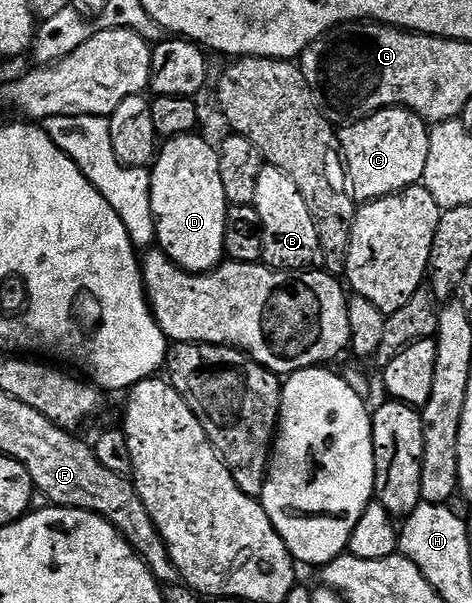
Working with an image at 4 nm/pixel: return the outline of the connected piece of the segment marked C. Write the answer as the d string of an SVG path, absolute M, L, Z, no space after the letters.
M392 106L389 110L377 110L364 120L337 131L342 160L346 163L349 189L359 203L365 204L389 194L400 194L409 186L417 186L424 176L424 164L428 164L428 140L430 131L426 119L411 110Z

